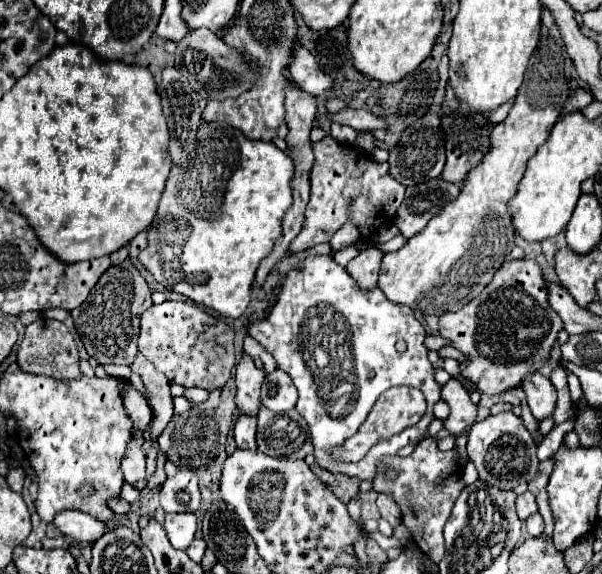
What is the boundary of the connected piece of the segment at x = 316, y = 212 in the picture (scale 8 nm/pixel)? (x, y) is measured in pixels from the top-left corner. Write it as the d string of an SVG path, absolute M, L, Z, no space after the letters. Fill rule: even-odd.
M326 135L322 141L312 143L312 151L314 151L314 165L312 165L312 175L310 175L310 201L306 205L306 219L304 219L304 227L300 231L300 235L290 243L290 253L302 253L318 243L328 243L332 239L332 235L346 223L352 221L358 229L360 229L360 239L370 239L380 225L392 221L396 217L396 211L400 207L400 203L404 201L404 191L406 187L396 181L390 171L388 171L388 161L378 163L374 159L370 159L368 155L360 155L360 151L356 151L352 145L342 145L336 139L332 139L330 135ZM348 201L354 201L352 205L352 213L348 213Z

